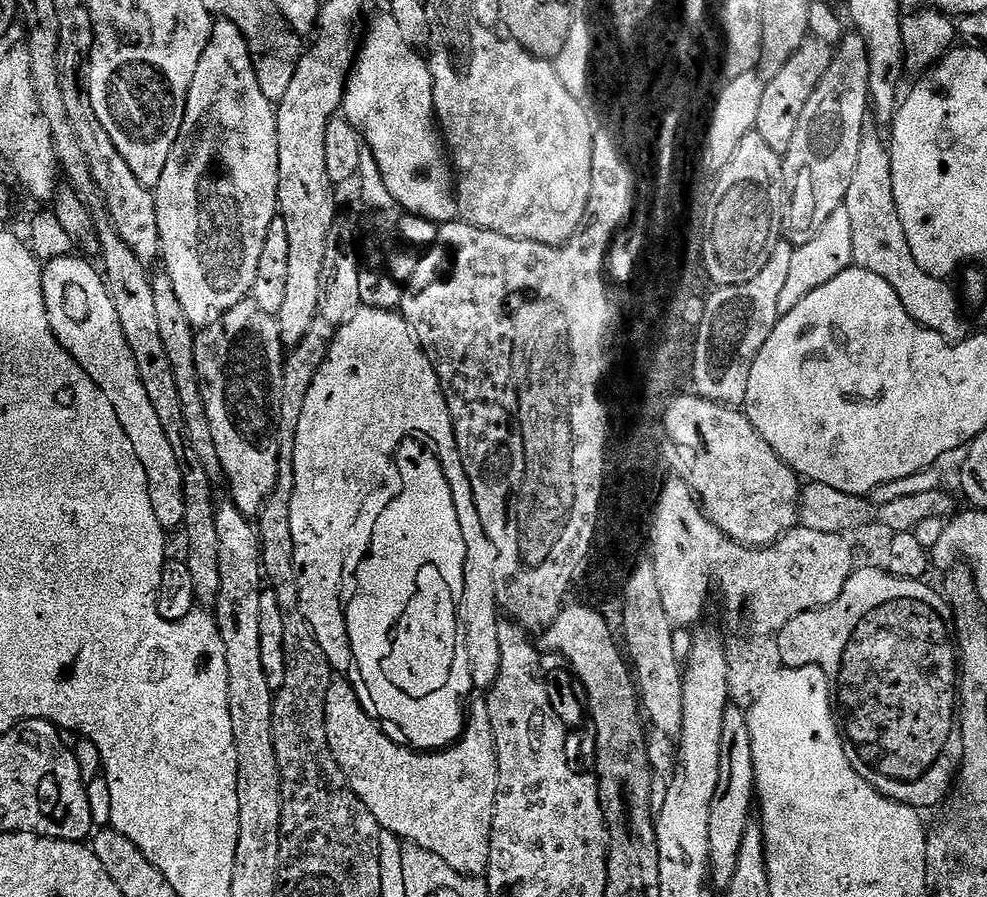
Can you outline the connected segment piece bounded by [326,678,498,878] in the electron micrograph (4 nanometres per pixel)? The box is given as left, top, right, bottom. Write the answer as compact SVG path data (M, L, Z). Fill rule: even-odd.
M348 678L333 679L326 694L326 738L353 792L374 814L381 829L438 854L464 876L483 877L488 871L498 782L496 739L492 737L487 699L471 701L464 735L455 744L443 750L413 750L403 743L395 744L383 732L353 684Z

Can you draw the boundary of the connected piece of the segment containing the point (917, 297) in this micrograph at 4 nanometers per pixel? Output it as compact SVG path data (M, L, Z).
M865 147L862 152L862 167L850 182L848 193L844 196L843 208L850 214L850 226L854 234L855 267L865 268L878 274L894 286L902 306L918 321L923 328L929 328L949 342L964 339L966 329L960 317L958 292L948 285L947 279L926 274L914 262L910 242L906 242L906 230L898 218L892 189L892 161L887 151Z

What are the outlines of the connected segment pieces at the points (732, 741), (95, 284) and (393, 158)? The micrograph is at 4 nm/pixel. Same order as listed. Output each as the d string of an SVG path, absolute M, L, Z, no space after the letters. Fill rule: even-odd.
M730 706L726 717L723 718L718 785L710 806L709 854L713 869L731 870L736 866L736 859L742 846L742 834L746 834L752 818L750 810L752 808L753 811L754 808L755 780L752 735L747 713L737 706Z
M71 254L47 261L43 270L44 301L52 333L72 359L90 374L110 406L114 406L118 422L122 422L122 430L134 442L134 450L146 470L150 506L154 506L158 522L166 530L179 529L186 514L182 470L178 470L178 458L174 458L166 430L162 430L162 422L158 422L158 414L150 406L146 386L142 386L138 374L138 362L134 362L127 336L122 332L122 322L118 322L118 310L114 310L101 269L78 254Z
M390 14L380 16L372 24L368 37L363 37L351 76L344 90L343 115L359 131L363 143L374 154L378 170L382 170L382 182L399 202L405 213L412 213L437 225L453 223L459 217L456 201L454 169L442 139L435 117L434 94L432 93L432 69L429 61L420 56L413 45L402 38L398 22Z

